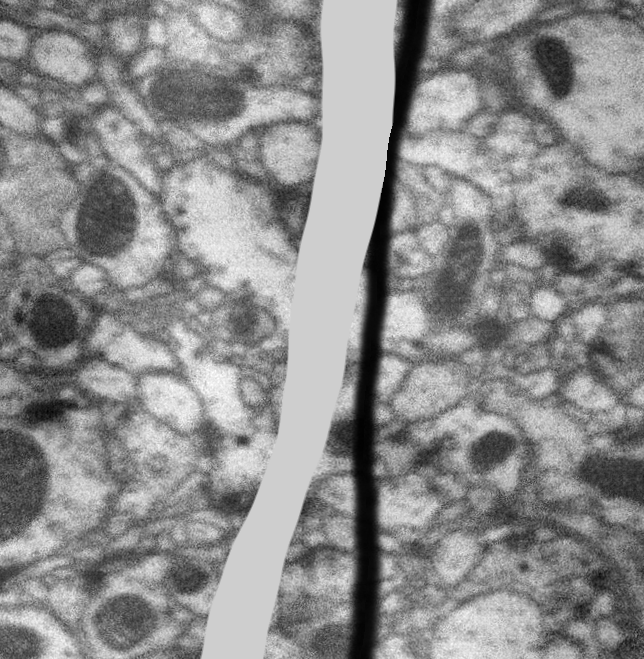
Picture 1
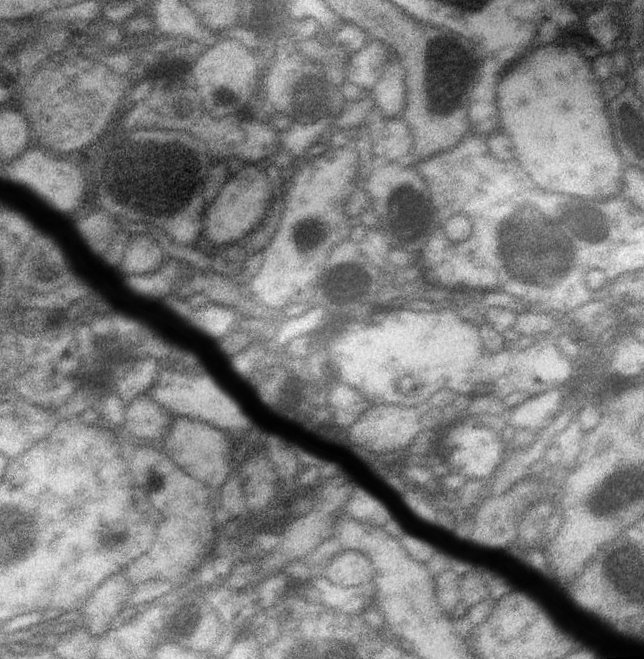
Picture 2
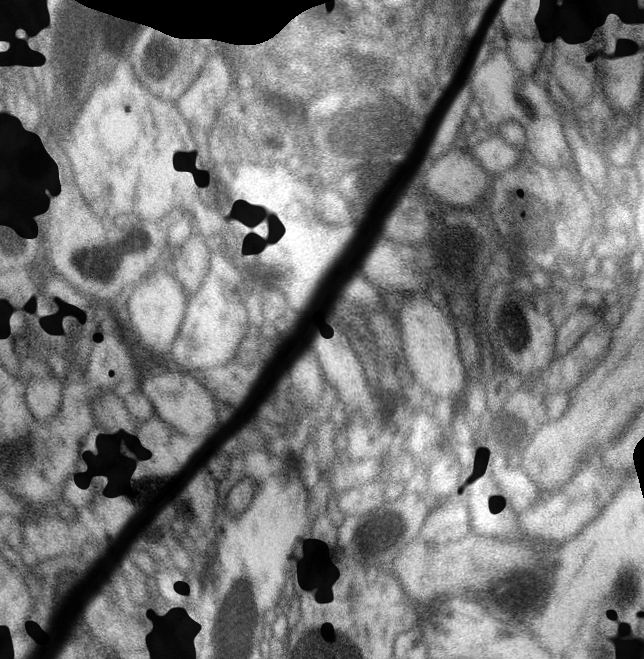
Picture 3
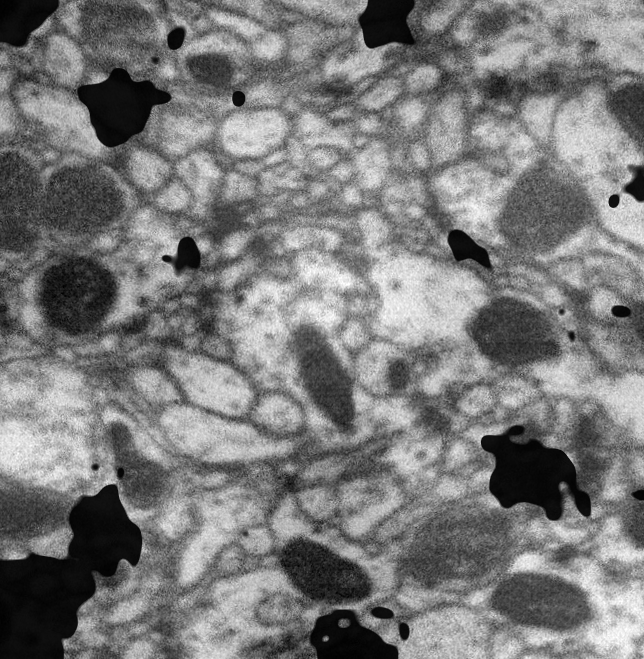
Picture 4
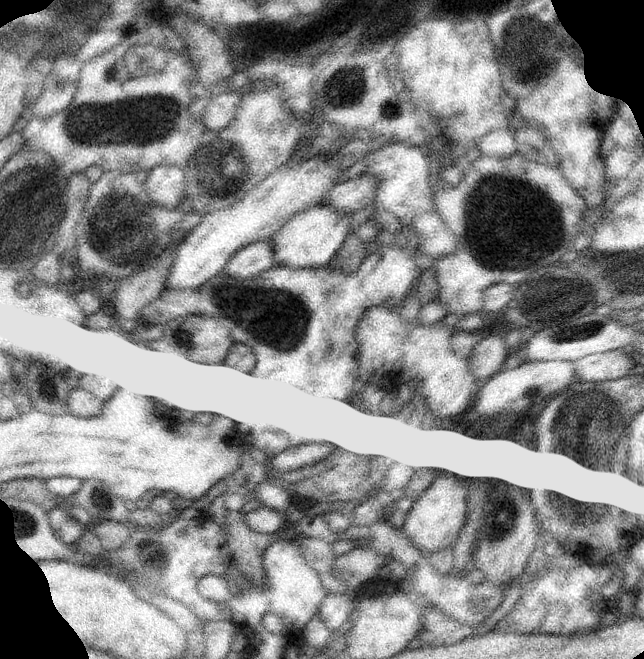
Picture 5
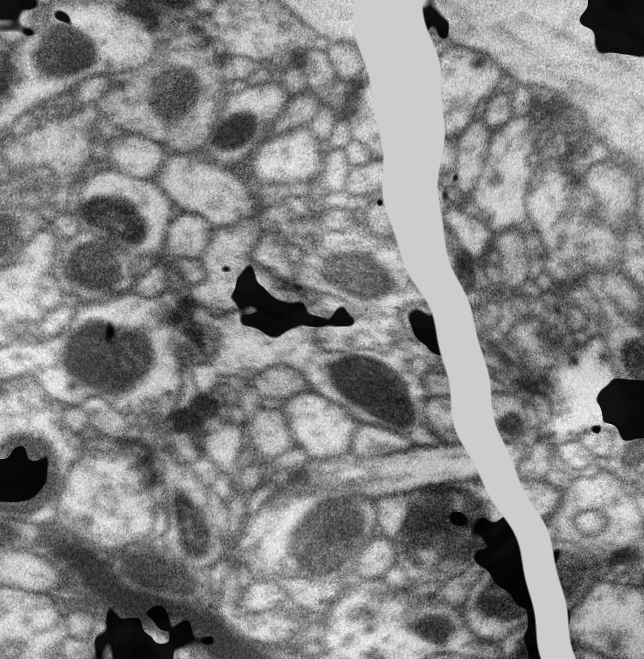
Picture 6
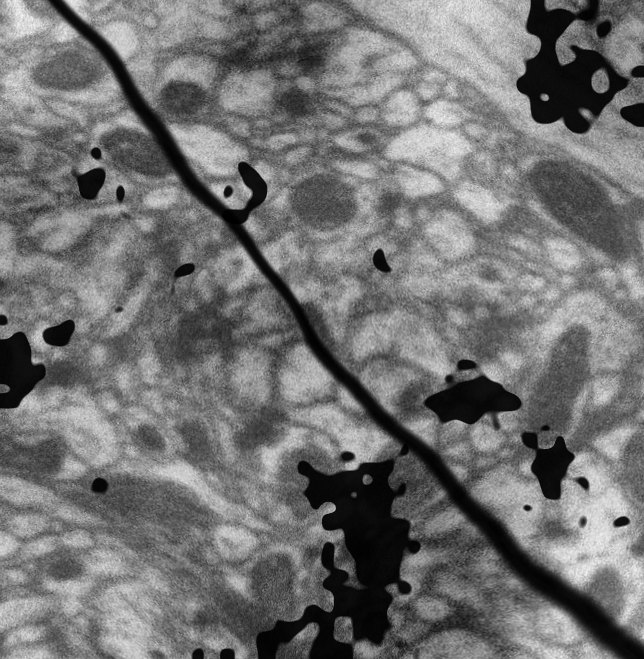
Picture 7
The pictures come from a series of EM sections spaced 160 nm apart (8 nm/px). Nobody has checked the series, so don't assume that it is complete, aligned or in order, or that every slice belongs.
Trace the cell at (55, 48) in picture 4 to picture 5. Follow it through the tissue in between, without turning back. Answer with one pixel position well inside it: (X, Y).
(612, 364)

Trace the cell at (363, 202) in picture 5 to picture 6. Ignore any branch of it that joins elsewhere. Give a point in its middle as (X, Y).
(268, 433)

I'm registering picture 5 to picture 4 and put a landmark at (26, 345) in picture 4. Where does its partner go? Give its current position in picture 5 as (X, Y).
(516, 145)

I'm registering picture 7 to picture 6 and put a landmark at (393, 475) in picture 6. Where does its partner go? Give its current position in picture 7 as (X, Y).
(360, 427)

